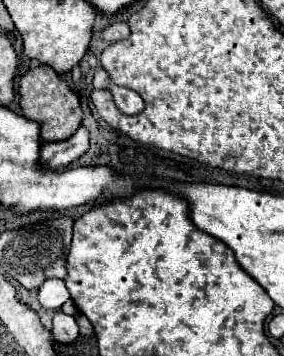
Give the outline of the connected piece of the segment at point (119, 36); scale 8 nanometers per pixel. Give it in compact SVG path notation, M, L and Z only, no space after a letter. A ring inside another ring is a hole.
M115 22L103 31L103 38L107 41L119 41L127 39L130 29L125 22Z

